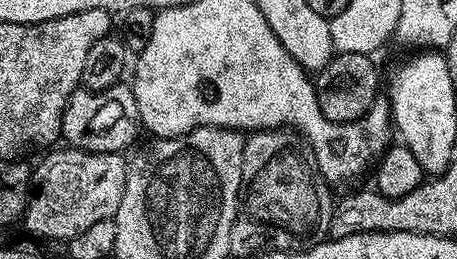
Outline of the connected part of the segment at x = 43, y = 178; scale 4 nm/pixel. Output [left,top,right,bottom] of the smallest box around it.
[21,147,129,242]

